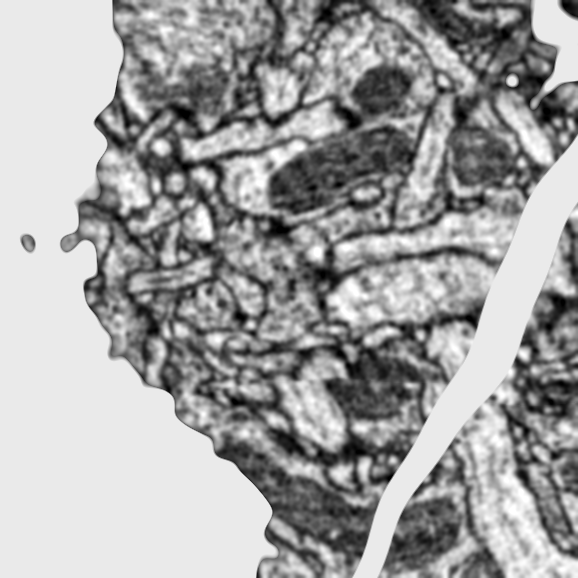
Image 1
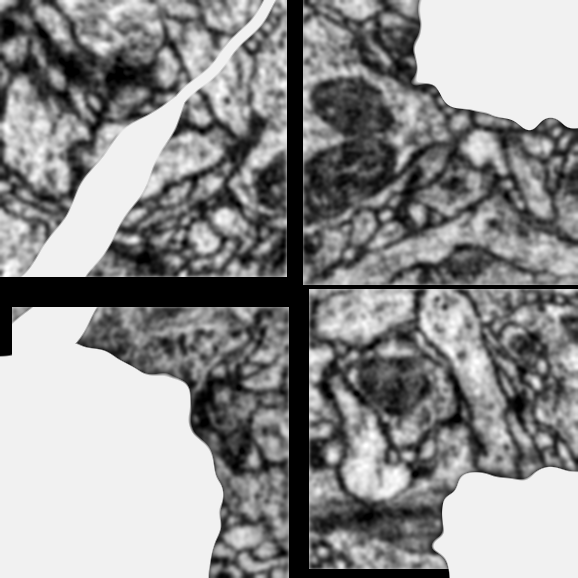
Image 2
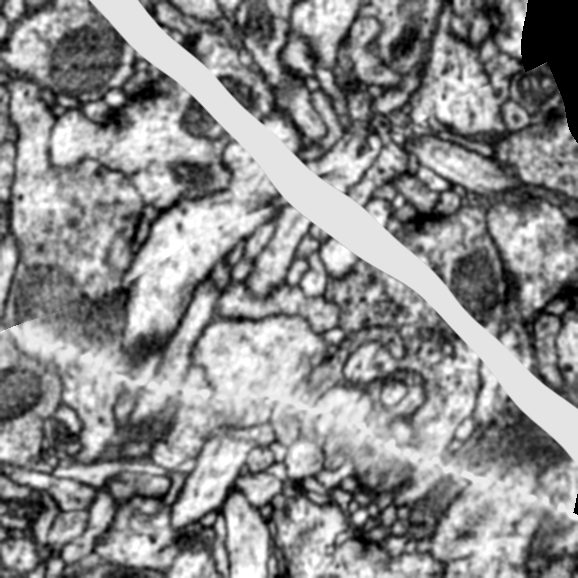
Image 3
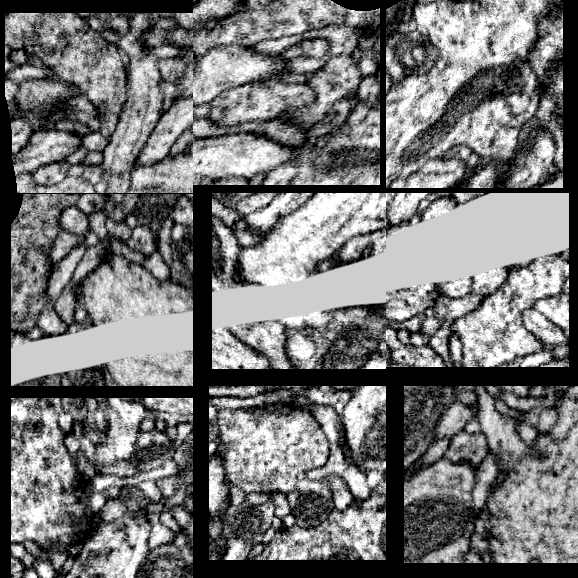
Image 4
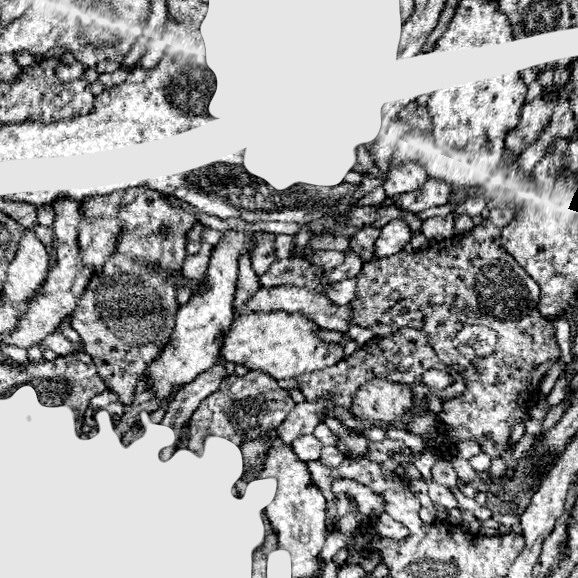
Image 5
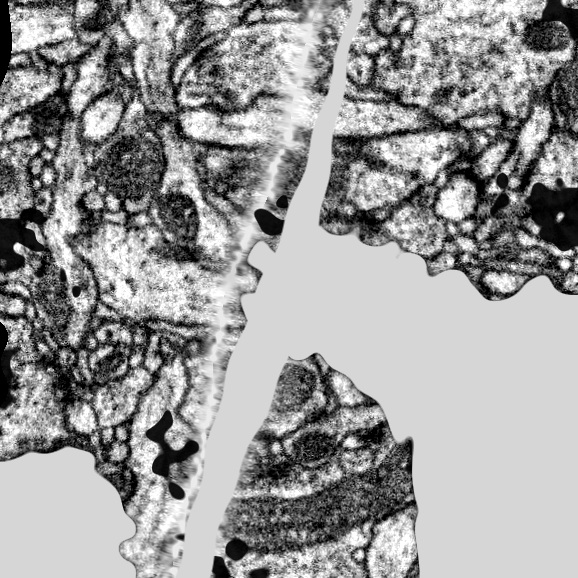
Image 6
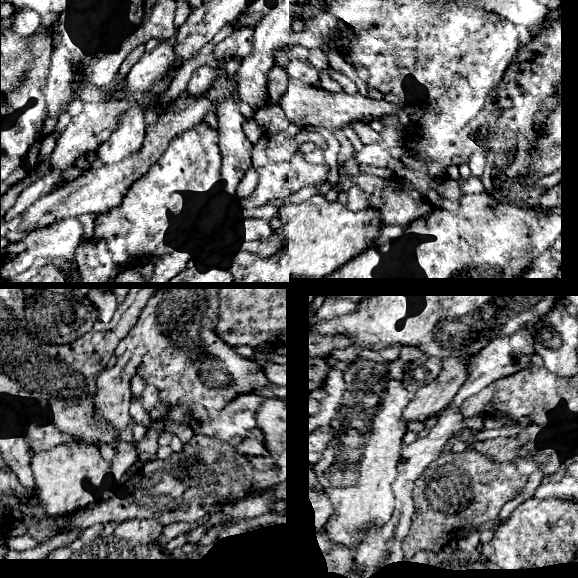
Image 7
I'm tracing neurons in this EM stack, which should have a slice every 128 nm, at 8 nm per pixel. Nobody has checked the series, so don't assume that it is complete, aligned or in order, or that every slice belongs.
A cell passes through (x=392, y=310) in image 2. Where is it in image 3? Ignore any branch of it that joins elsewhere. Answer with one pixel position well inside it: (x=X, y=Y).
(x=273, y=361)

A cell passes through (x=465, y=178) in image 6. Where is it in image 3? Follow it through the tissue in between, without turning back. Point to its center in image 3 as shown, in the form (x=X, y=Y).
(x=338, y=256)

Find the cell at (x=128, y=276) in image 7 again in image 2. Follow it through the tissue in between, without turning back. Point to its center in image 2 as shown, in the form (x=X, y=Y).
(x=279, y=435)

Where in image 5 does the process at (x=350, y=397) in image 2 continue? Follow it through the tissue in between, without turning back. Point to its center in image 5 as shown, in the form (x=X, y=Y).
(x=299, y=511)

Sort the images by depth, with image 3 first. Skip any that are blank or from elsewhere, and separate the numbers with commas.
3, 5, 2, 1, 6, 4, 7

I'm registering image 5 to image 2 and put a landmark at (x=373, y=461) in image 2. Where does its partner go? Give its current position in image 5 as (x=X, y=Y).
(x=282, y=472)

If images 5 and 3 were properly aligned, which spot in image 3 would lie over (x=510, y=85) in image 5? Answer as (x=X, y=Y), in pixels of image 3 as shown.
(x=497, y=120)

